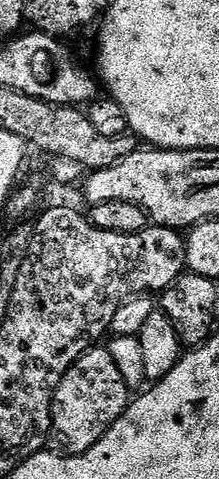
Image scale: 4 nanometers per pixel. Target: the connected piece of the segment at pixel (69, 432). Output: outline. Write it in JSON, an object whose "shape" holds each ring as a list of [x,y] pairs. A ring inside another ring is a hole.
{"shape":[[[94,348],[80,358],[63,376],[53,394],[53,430],[61,433],[68,449],[84,452],[91,449],[105,433],[123,416],[131,401],[131,388],[115,364],[115,356],[107,348]]]}

